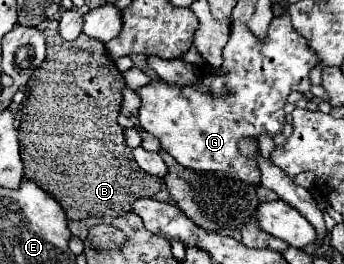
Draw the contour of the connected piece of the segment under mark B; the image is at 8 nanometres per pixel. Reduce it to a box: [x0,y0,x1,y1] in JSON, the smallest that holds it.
[18,21,162,221]

